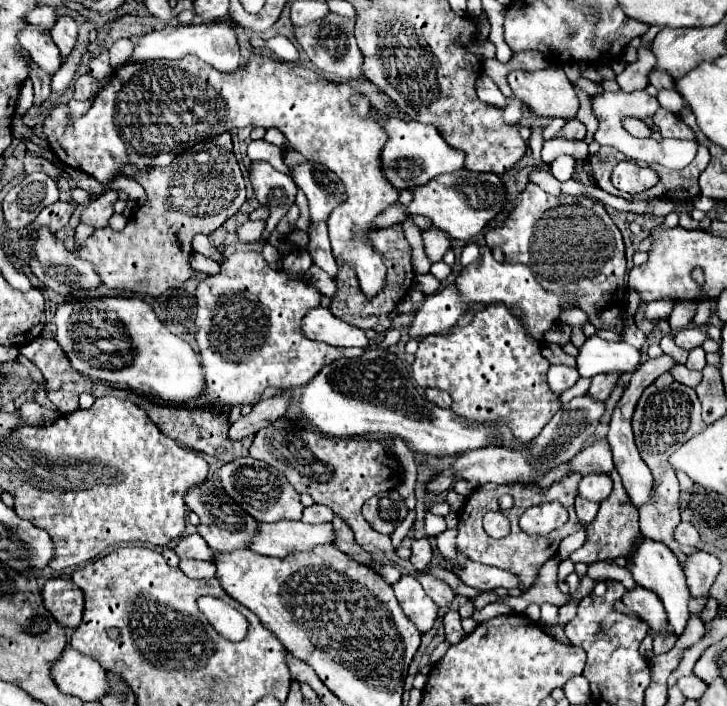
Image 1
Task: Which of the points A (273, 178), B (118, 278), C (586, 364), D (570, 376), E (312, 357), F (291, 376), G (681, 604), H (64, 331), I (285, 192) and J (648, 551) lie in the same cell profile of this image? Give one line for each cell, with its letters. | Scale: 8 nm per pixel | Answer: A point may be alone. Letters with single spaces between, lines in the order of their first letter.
A I
B
C
D
E F
G J
H

